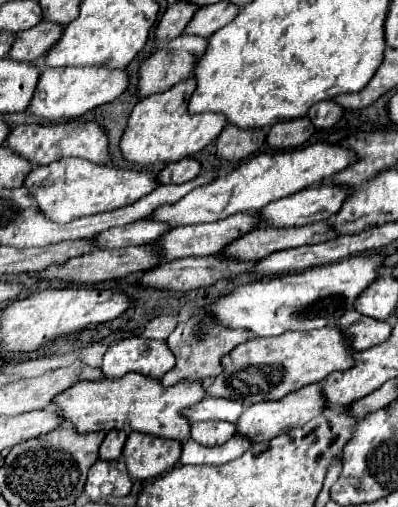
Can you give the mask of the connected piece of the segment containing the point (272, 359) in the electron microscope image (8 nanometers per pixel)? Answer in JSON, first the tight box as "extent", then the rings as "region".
{"extent":[205,327,355,403],"region":[[[323,327],[319,331],[295,331],[295,333],[283,333],[279,337],[255,337],[249,339],[241,345],[237,345],[231,353],[227,353],[223,357],[223,373],[219,377],[215,377],[211,383],[207,383],[205,391],[211,397],[227,397],[227,389],[229,389],[229,379],[247,369],[247,367],[277,367],[283,371],[283,379],[269,391],[269,393],[259,393],[259,395],[249,395],[245,397],[245,401],[255,403],[261,399],[271,399],[277,401],[281,397],[285,397],[287,393],[293,393],[305,385],[311,383],[319,383],[323,381],[329,373],[333,371],[345,371],[351,369],[355,365],[353,359],[353,347],[351,343],[347,343],[349,339],[343,335],[343,331],[339,331],[339,327]]]}

